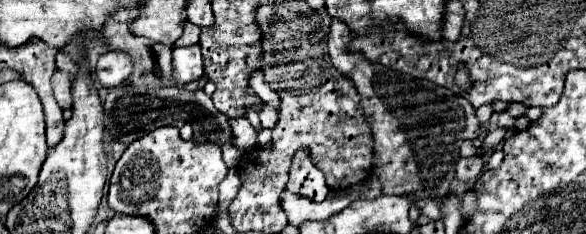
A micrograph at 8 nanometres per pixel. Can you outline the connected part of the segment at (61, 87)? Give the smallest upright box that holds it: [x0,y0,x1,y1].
[51,70,71,108]

